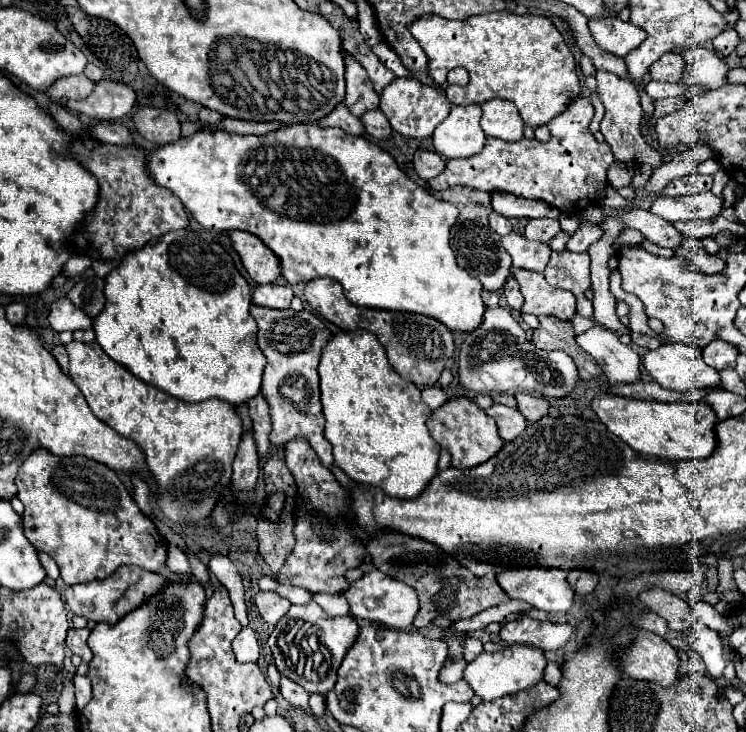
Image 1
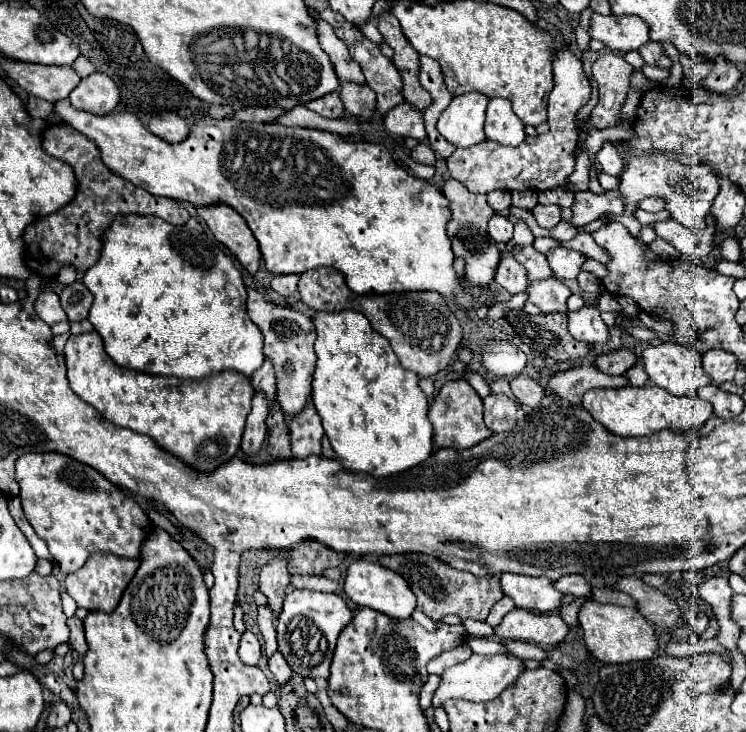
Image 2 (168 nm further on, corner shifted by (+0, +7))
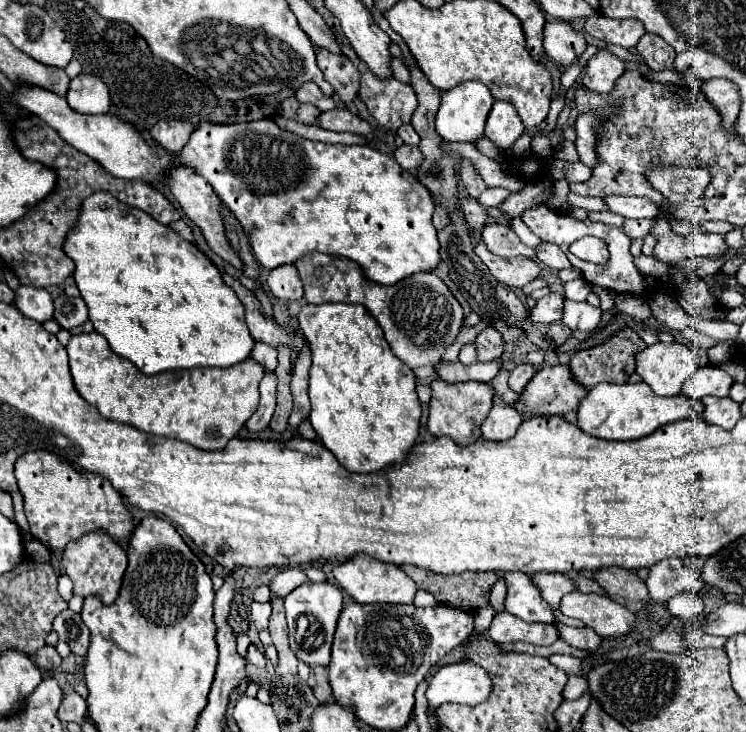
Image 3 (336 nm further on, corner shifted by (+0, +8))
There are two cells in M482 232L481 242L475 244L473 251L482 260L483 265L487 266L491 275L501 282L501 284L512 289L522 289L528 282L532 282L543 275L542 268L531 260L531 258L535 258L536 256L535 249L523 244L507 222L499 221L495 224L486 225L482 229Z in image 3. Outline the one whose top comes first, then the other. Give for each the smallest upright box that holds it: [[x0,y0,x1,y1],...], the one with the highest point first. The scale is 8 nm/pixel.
[[481,222,535,259],[473,242,543,289]]

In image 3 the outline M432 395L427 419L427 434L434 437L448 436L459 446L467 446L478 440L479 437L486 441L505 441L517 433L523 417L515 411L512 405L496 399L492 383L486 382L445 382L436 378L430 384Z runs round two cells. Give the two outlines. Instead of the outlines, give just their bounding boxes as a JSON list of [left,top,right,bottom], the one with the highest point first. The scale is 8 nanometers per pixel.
[[427,378,496,446],[480,399,523,441]]

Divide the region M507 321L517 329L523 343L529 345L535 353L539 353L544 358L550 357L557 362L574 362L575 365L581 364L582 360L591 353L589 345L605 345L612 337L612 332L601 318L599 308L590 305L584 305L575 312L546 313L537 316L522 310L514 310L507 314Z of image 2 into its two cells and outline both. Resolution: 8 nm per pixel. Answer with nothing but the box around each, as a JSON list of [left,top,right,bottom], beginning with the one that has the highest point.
[[568,305,612,346],[507,310,591,365]]

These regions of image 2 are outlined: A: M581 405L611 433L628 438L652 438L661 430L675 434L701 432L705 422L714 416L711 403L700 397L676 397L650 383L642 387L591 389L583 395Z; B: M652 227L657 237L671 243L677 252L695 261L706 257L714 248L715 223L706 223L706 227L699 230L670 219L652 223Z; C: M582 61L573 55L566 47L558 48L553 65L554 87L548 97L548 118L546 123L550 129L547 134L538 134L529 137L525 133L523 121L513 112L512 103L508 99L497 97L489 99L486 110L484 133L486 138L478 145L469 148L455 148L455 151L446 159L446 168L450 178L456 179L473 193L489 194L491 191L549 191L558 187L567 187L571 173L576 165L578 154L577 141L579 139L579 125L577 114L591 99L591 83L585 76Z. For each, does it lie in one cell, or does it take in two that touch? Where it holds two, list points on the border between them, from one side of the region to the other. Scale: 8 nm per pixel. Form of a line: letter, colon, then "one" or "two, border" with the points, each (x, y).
A: one
B: one
C: two, border (527, 136), (514, 146), (485, 138)

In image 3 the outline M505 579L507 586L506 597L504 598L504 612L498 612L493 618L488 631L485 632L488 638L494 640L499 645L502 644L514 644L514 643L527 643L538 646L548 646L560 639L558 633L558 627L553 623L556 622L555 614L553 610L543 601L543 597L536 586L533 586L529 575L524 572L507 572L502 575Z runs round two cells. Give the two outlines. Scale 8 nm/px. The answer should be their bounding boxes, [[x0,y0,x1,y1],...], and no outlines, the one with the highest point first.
[[502,572,556,624],[485,611,560,646]]

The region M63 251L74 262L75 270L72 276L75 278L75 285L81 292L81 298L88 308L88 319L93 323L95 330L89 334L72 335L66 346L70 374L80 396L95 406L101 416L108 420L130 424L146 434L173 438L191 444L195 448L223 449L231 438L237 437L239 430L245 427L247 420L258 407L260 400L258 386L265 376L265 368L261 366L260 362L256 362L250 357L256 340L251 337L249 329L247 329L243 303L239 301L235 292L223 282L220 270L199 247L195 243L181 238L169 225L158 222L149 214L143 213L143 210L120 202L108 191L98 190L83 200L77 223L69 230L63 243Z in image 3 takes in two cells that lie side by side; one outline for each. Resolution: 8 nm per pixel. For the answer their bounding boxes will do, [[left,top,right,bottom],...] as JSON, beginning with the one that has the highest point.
[[63,190,256,375],[68,331,265,450]]

